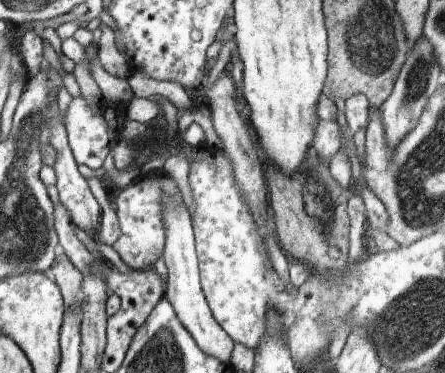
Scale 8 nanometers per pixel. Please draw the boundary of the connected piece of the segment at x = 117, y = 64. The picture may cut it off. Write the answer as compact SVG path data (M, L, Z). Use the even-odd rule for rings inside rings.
M101 24L102 35L99 41L99 61L105 70L113 76L121 79L132 78L131 70L127 65L125 57L118 52L114 43L115 34L113 30L106 24Z

